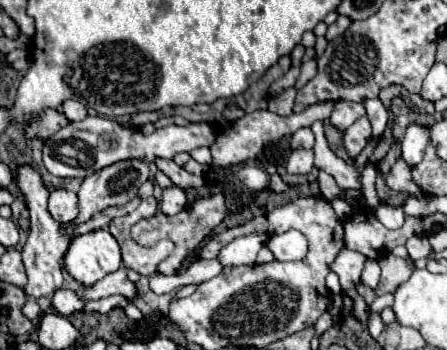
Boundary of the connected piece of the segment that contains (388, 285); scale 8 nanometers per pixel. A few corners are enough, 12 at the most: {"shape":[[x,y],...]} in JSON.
{"shape":[[380,259],[382,275],[376,295],[394,293],[412,273],[406,259]]}

